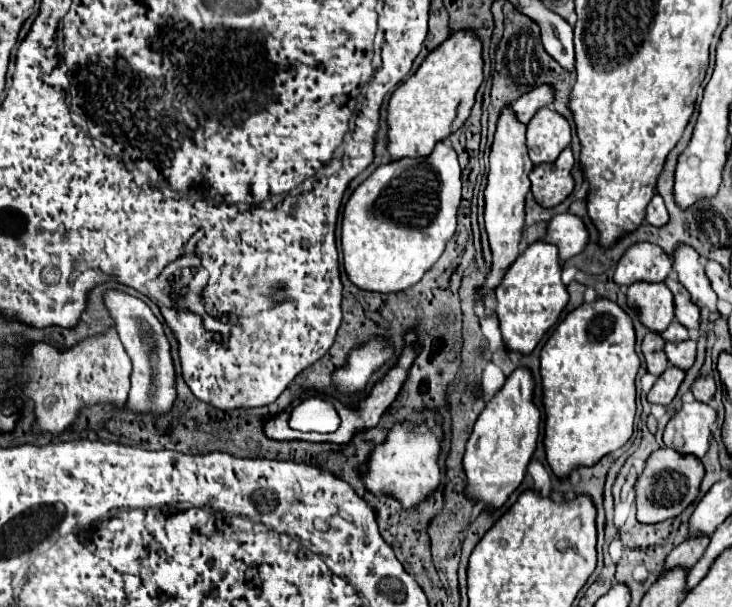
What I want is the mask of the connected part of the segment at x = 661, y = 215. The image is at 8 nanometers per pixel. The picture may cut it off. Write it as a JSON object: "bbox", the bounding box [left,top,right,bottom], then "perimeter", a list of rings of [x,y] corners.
{"bbox":[647,195,669,227],"perimeter":[[[655,195],[647,207],[647,221],[653,225],[653,227],[663,227],[665,221],[669,221],[669,213],[663,205],[663,199],[659,195]]]}

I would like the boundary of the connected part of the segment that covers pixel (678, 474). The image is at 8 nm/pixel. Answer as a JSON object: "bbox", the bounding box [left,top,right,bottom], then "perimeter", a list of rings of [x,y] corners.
{"bbox":[635,447,705,523],"perimeter":[[[661,447],[647,457],[647,465],[635,483],[637,499],[637,521],[659,523],[681,515],[699,495],[699,485],[705,475],[701,461],[693,455],[681,455],[675,449]]]}

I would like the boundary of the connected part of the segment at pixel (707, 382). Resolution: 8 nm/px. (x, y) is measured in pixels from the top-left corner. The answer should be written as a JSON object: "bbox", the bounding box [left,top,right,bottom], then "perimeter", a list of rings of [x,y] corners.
{"bbox":[691,375,715,403],"perimeter":[[[699,375],[693,385],[691,385],[691,393],[695,395],[697,401],[701,403],[707,403],[709,399],[713,399],[715,395],[715,381],[713,381],[713,375]]]}

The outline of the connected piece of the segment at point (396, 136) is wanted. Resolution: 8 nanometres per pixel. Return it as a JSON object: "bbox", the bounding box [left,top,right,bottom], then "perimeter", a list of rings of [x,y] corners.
{"bbox":[387,33,483,161],"perimeter":[[[453,33],[447,41],[443,41],[435,51],[427,55],[421,67],[401,83],[389,99],[387,105],[387,151],[391,161],[399,161],[403,157],[429,157],[435,143],[447,139],[453,131],[457,131],[469,117],[471,107],[475,103],[475,93],[483,83],[483,59],[481,59],[481,41],[475,33]]]}

